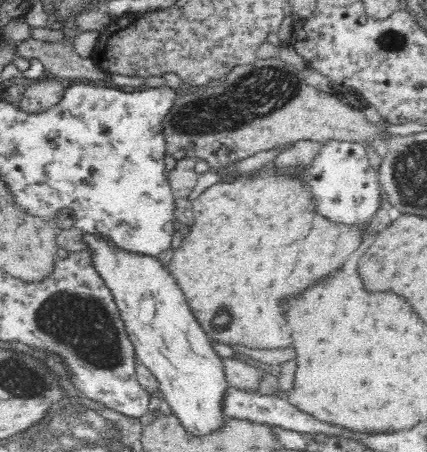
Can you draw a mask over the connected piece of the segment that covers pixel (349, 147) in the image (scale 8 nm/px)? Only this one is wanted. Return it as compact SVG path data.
M330 140L322 144L318 157L312 161L307 172L312 193L316 195L318 211L330 219L346 223L370 221L380 209L380 190L378 173L370 165L368 151L358 143Z

